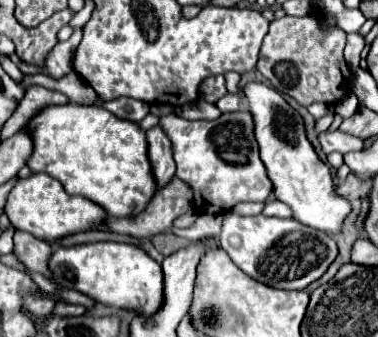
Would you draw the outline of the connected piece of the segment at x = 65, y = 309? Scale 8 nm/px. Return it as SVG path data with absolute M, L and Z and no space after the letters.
M57 303L55 305L55 315L83 315L85 307L81 305L69 305L69 303Z

